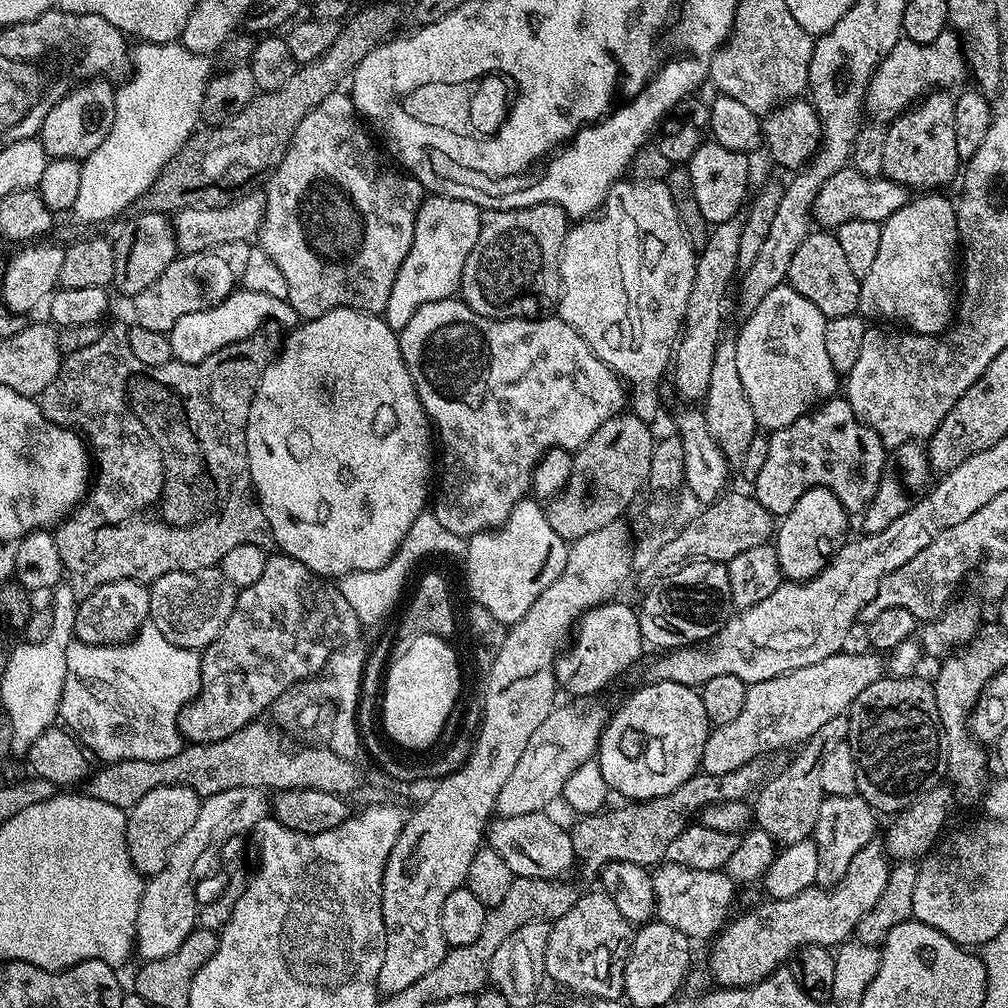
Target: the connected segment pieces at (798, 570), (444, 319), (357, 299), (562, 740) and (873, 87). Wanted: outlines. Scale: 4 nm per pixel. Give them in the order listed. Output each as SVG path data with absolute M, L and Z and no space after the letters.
M825 488L806 490L806 494L794 502L794 510L782 517L774 532L774 547L781 573L792 582L817 576L849 539L848 520L850 514L833 492Z
M449 298L426 302L398 335L412 384L438 437L439 451L444 451L444 473L440 493L434 496L434 511L450 534L467 538L499 528L516 503L529 495L532 470L550 449L580 448L602 422L626 404L626 388L620 377L559 318L491 320L474 314L463 300Z
M344 90L332 92L326 98L322 98L322 102L318 102L318 106L314 106L314 110L310 110L306 114L306 118L302 118L302 122L298 122L282 162L278 167L272 169L267 177L266 187L262 192L264 221L260 223L258 244L266 254L270 254L274 266L278 266L278 270L282 270L282 275L286 278L287 300L290 302L290 306L294 306L301 321L313 320L335 308L353 308L359 312L373 314L383 313L386 302L390 302L390 290L394 290L394 278L398 278L398 270L402 266L406 254L410 254L410 242L414 242L414 222L420 204L425 198L426 190L416 179L405 174L399 167L393 166L391 163L389 163L390 165L384 164L375 142L368 137L367 131L369 132L369 129L362 123L351 95Z
M568 702L553 708L552 713L534 730L530 742L526 742L526 750L522 750L522 758L518 758L518 766L510 773L506 786L502 786L502 794L496 799L496 812L500 816L517 816L518 814L534 814L543 812L555 800L561 799L566 778L582 766L582 762L593 759L600 746L600 735L608 725L609 709L604 709L596 702Z
M945 30L929 44L915 44L913 40L901 38L882 58L876 72L868 83L868 93L864 95L863 111L868 112L873 121L891 122L897 120L921 98L933 90L952 90L955 84L966 80L966 57L962 40L955 31Z

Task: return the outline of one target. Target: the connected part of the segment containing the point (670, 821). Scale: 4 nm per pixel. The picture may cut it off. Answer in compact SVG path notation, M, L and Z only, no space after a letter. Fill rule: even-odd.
M763 759L746 760L729 767L732 768L729 772L701 770L682 782L682 786L678 786L671 796L628 802L625 808L609 807L590 816L580 816L577 824L570 828L579 867L596 874L610 862L659 865L664 860L670 842L674 842L674 838L678 838L678 834L682 834L682 830L686 830L699 817L707 804L748 800L766 779L764 763Z

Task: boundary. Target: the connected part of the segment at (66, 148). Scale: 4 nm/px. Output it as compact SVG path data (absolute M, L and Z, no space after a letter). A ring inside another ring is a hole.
M108 78L85 80L84 83L67 92L46 114L38 133L38 139L46 150L46 154L53 160L83 161L110 134L114 120L114 102L116 88Z

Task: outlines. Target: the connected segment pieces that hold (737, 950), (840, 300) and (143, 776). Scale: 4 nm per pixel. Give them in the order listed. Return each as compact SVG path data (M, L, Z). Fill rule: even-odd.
M873 842L862 846L842 882L827 890L809 886L794 898L765 899L765 904L749 910L737 920L731 919L711 941L712 953L708 956L708 968L721 989L748 988L762 982L785 963L784 959L806 947L821 944L823 948L839 946L855 933L858 922L874 910L874 902L882 898L890 871L890 857L885 845ZM849 935L849 936L848 936Z
M809 231L790 262L786 283L798 290L802 298L814 302L814 306L818 306L820 313L828 320L857 315L860 306L860 277L854 274L854 270L850 270L842 246L838 246L838 238L831 231Z
M264 722L248 724L241 732L230 734L230 738L222 738L218 742L209 744L185 743L178 750L178 754L170 754L170 758L161 760L113 760L105 763L91 773L86 781L87 795L98 802L110 802L110 806L130 810L150 790L158 790L158 786L190 786L200 797L207 798L214 794L222 794L222 790L238 790L238 786L250 786L251 788L263 788L265 790L283 790L286 788L313 788L314 790L326 790L337 794L349 794L360 784L360 772L357 765L346 758L338 758L334 750L327 746L321 748L291 748L284 744L285 737L275 727Z

